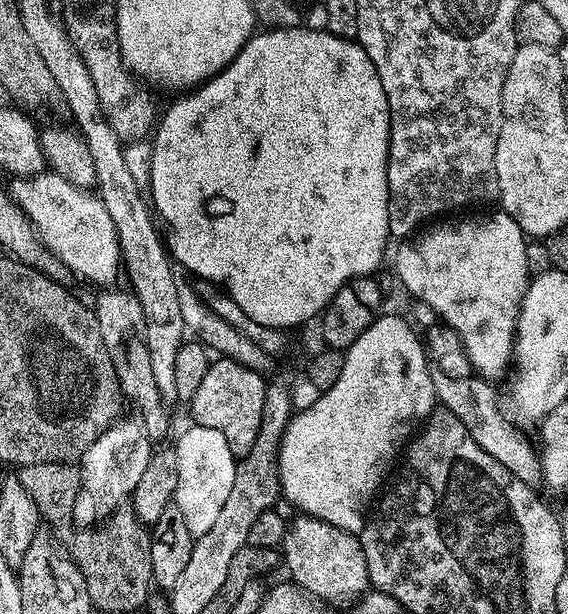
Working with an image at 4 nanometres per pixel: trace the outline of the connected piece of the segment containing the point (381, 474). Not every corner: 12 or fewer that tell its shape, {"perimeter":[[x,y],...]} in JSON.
{"perimeter":[[386,312],[291,418],[281,497],[349,534],[436,409]]}

